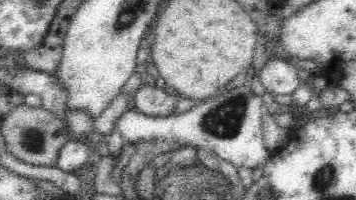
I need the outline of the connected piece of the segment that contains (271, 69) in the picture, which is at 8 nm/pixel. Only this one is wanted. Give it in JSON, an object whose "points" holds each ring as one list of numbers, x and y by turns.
{"points":[[279,56,267,60,260,77,265,93,269,95,291,96,300,85,298,70]]}

